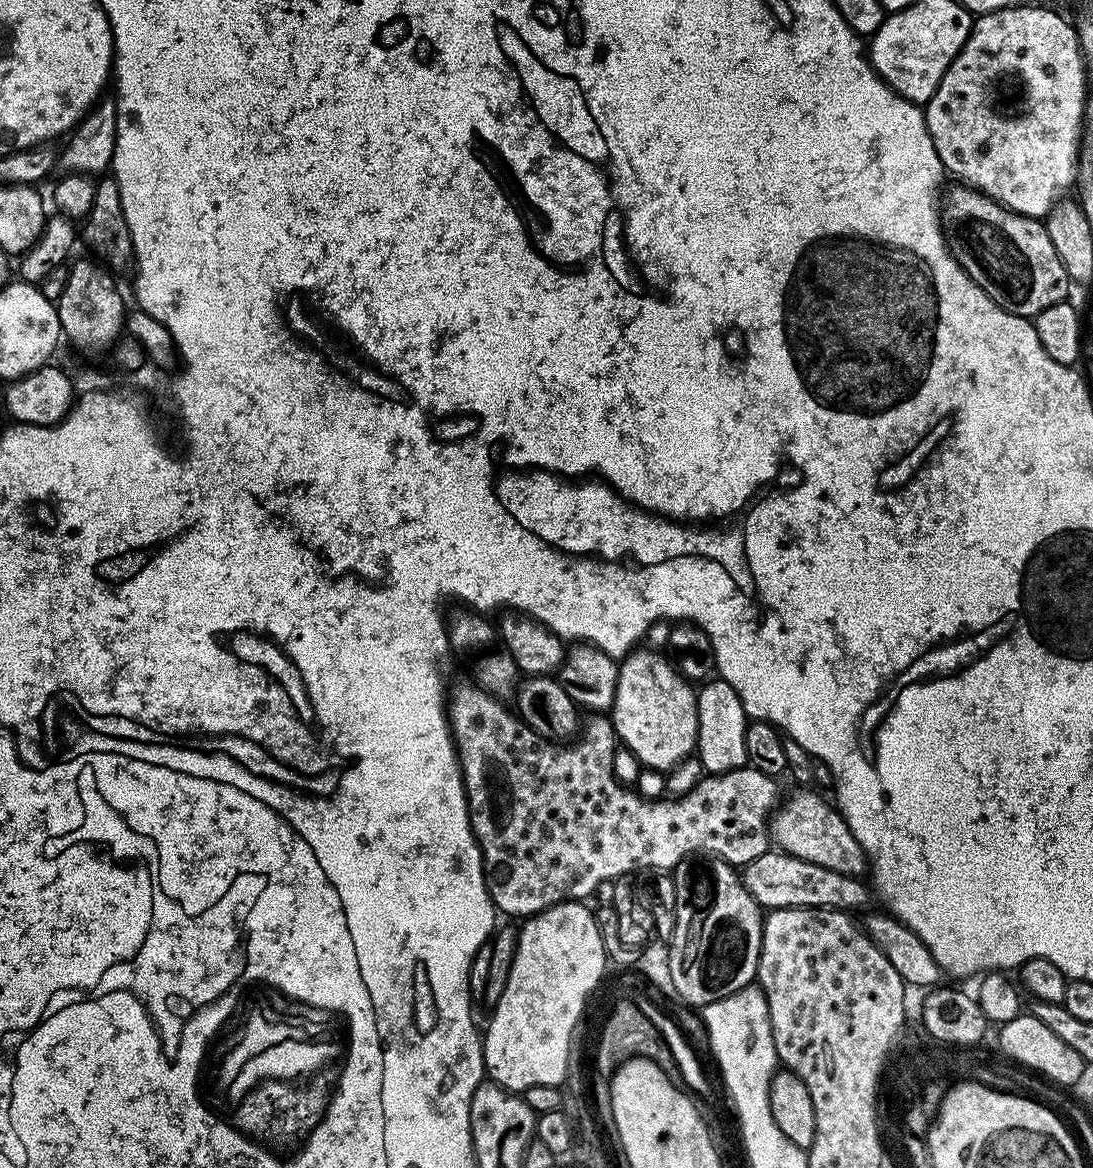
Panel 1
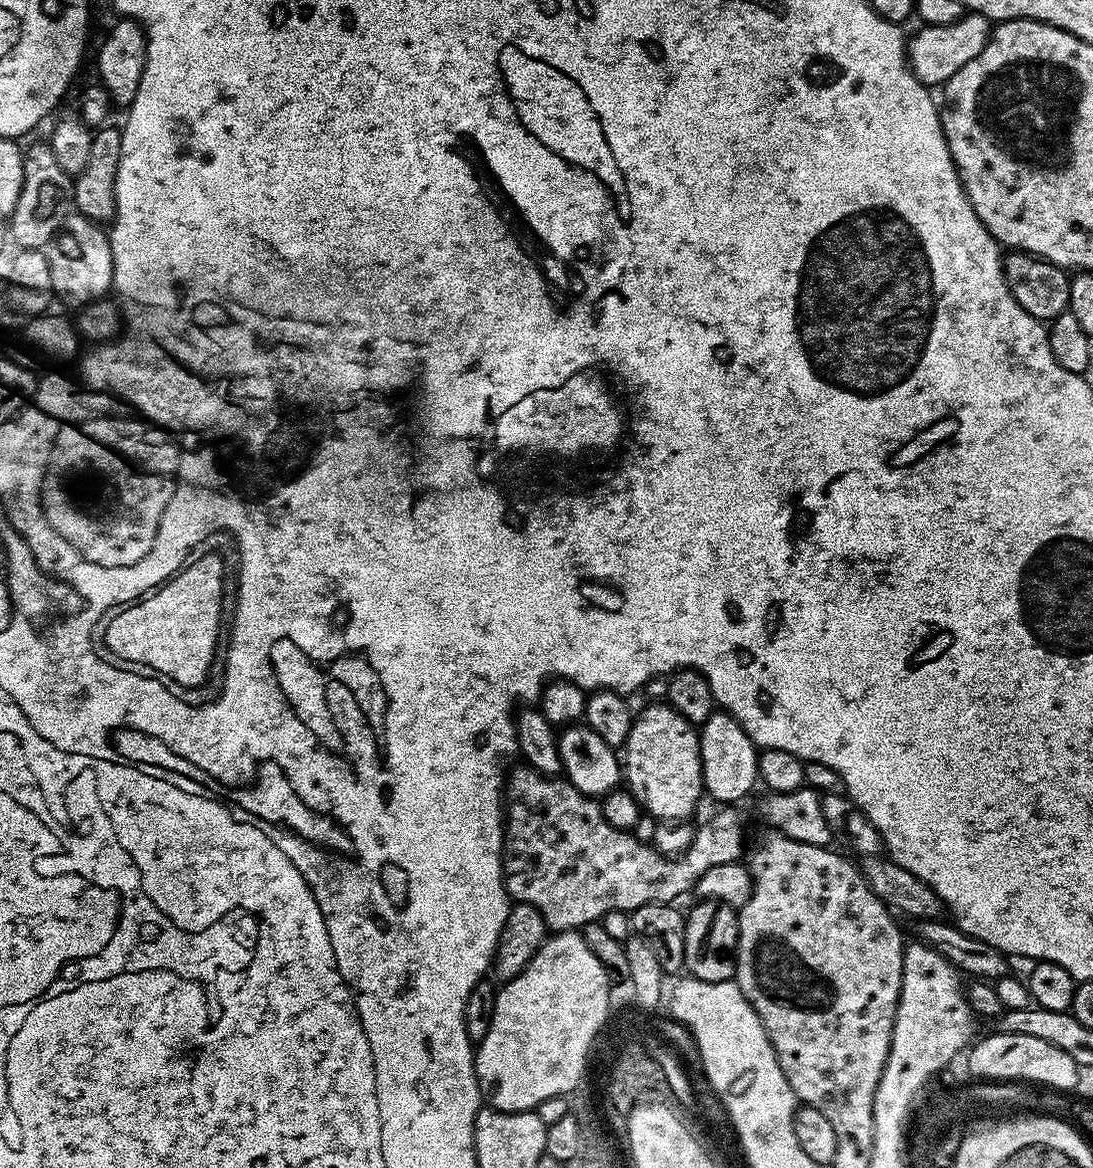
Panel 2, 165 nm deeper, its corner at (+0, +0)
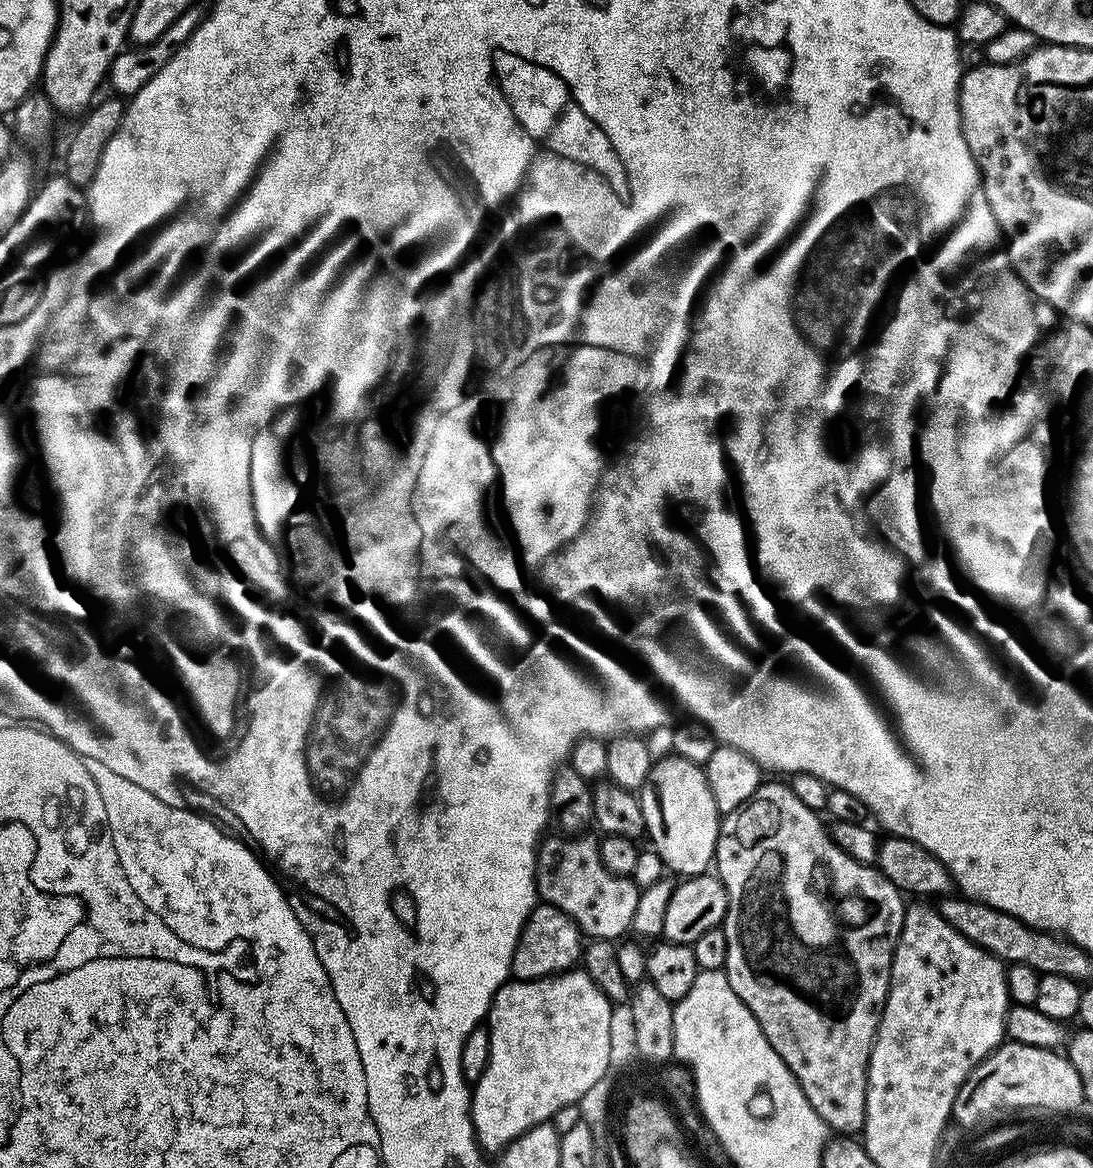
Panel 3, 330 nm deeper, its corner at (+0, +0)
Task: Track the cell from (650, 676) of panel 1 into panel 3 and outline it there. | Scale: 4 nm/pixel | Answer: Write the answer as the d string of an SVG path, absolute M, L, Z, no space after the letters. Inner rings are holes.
M667 755L653 763L638 793L644 830L647 839L652 839L651 847L663 858L669 873L677 872L680 878L703 876L716 859L722 813L714 806L714 794L710 794L703 767L686 762L686 758Z

